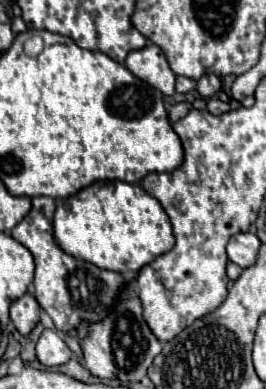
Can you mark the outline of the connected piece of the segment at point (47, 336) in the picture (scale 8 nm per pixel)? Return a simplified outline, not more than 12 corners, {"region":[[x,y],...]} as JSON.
{"region":[[44,329],[36,343],[36,357],[42,365],[68,363],[70,347],[62,335]]}

